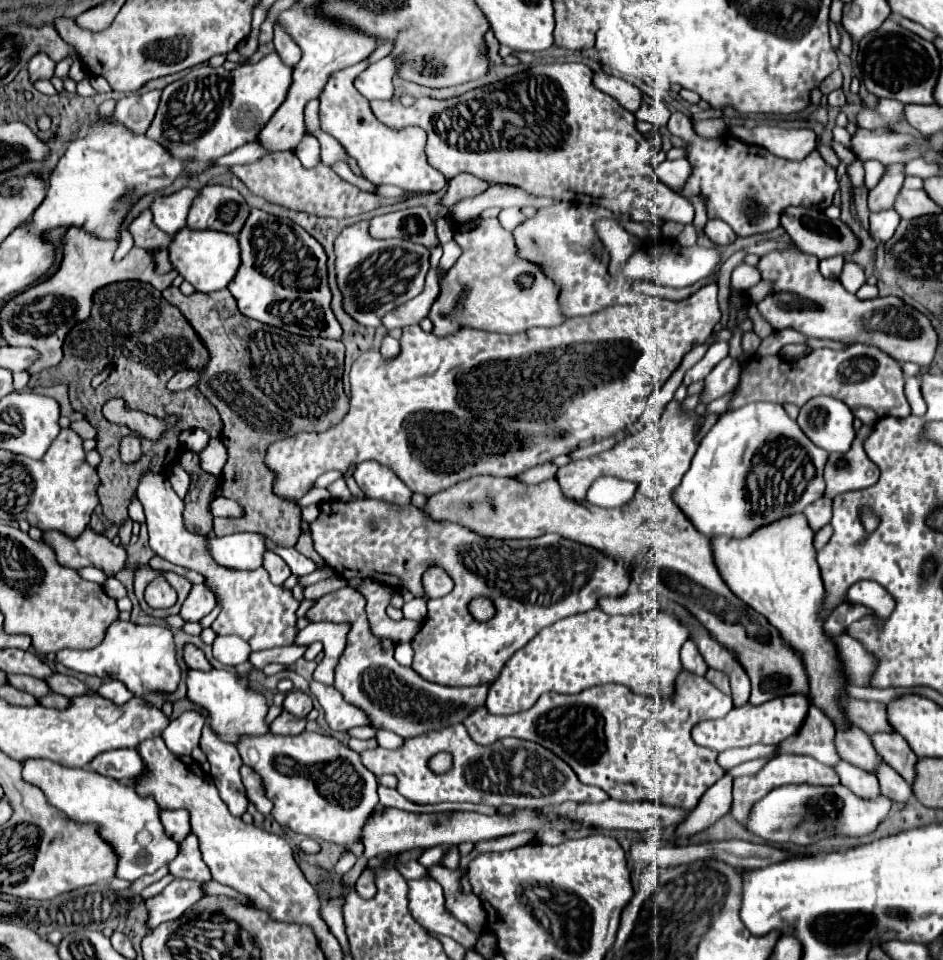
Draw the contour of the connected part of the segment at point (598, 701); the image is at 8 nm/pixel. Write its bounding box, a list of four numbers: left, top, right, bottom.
[463,672,733,810]

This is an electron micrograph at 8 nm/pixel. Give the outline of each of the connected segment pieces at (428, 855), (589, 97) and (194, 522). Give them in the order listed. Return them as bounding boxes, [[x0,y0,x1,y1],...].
[[419,846,447,868],[371,64,695,224],[179,452,219,534]]

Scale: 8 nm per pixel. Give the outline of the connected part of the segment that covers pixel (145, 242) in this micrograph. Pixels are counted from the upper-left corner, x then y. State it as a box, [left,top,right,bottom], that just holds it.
[129,210,171,250]

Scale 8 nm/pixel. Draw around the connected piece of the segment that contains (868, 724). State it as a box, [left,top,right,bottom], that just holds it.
[847,700,895,736]

